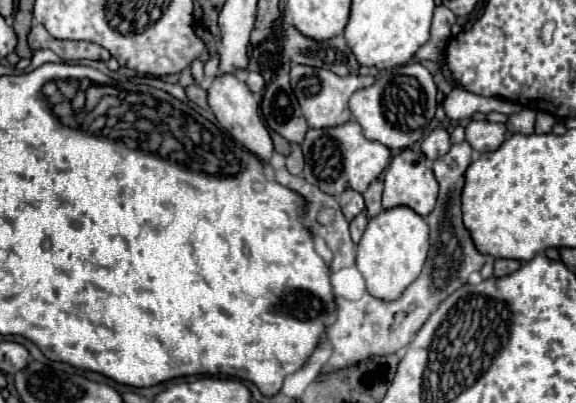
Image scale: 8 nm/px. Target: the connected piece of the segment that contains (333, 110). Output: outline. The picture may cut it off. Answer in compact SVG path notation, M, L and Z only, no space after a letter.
M293 65L291 67L291 89L295 89L297 101L301 105L303 117L307 119L309 127L313 129L321 129L321 127L335 127L335 125L343 125L351 119L351 111L349 111L349 97L363 87L369 87L371 83L375 83L373 75L361 77L361 75L345 75L339 77L333 71L327 69L315 69L315 67L307 67L307 65Z

